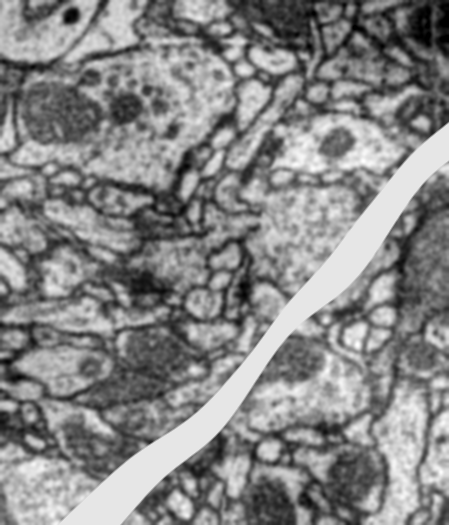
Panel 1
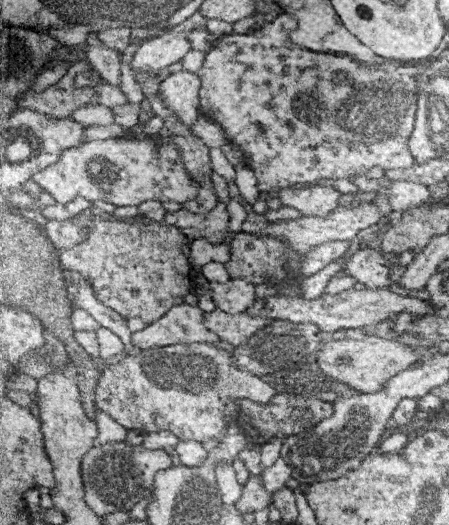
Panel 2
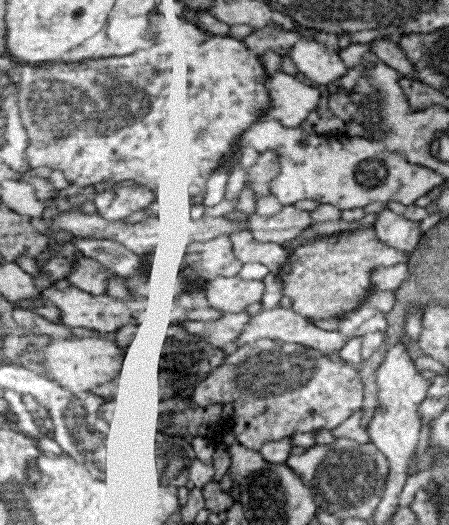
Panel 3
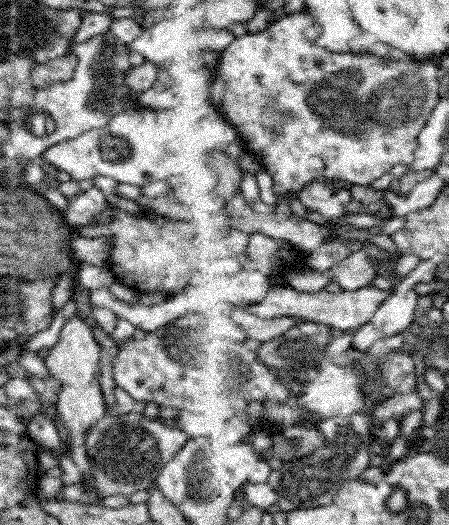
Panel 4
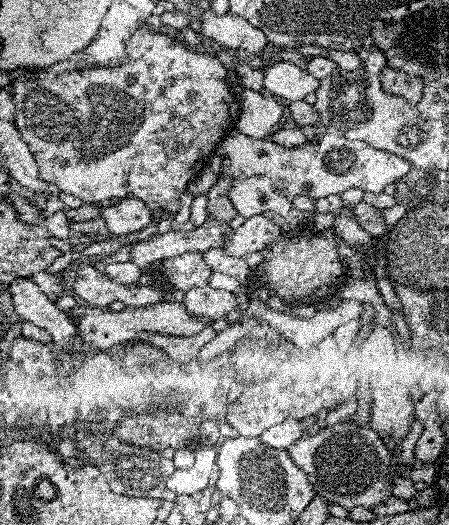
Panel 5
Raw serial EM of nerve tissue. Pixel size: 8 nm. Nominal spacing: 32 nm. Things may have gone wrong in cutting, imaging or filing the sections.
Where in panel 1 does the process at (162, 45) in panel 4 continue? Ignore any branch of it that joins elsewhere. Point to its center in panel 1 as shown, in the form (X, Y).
(277, 62)

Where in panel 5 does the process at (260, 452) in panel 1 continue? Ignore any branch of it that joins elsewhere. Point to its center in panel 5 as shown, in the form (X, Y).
(282, 437)

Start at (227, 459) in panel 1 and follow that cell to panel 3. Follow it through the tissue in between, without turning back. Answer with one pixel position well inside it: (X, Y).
(273, 501)

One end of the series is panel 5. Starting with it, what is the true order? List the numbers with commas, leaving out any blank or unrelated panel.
5, 4, 3, 2, 1

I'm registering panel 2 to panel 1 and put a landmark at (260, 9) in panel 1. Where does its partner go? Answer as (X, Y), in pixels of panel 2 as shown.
(178, 0)

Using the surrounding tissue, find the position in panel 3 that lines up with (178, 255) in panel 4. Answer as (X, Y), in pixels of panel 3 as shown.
(305, 281)

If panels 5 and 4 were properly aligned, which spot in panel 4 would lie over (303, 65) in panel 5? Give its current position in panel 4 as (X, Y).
(145, 27)

